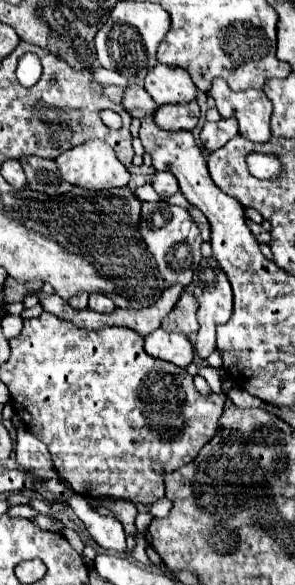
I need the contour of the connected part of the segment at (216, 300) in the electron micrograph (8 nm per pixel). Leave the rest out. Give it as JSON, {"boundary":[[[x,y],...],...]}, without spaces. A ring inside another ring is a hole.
{"boundary":[[[202,258],[198,264],[198,270],[194,272],[194,280],[186,290],[190,290],[198,300],[200,330],[196,332],[194,350],[196,350],[198,358],[208,358],[216,350],[216,324],[224,324],[232,316],[232,288],[230,288],[226,274],[218,266],[218,262],[214,258]]]}

